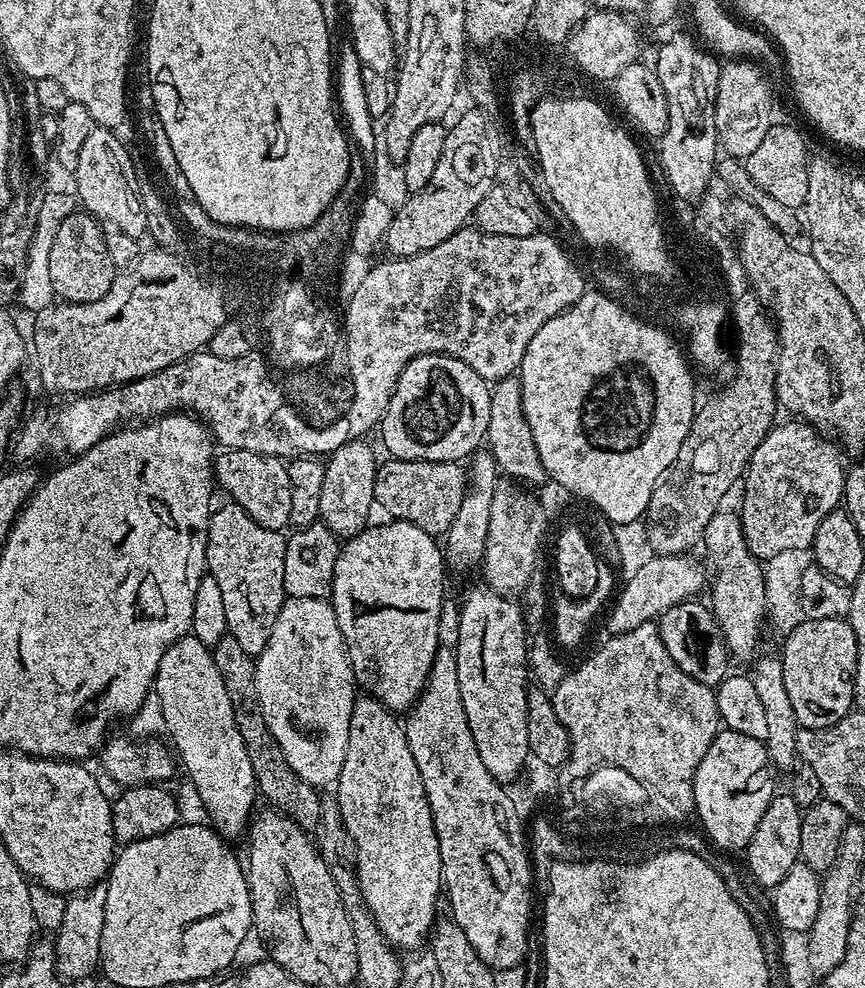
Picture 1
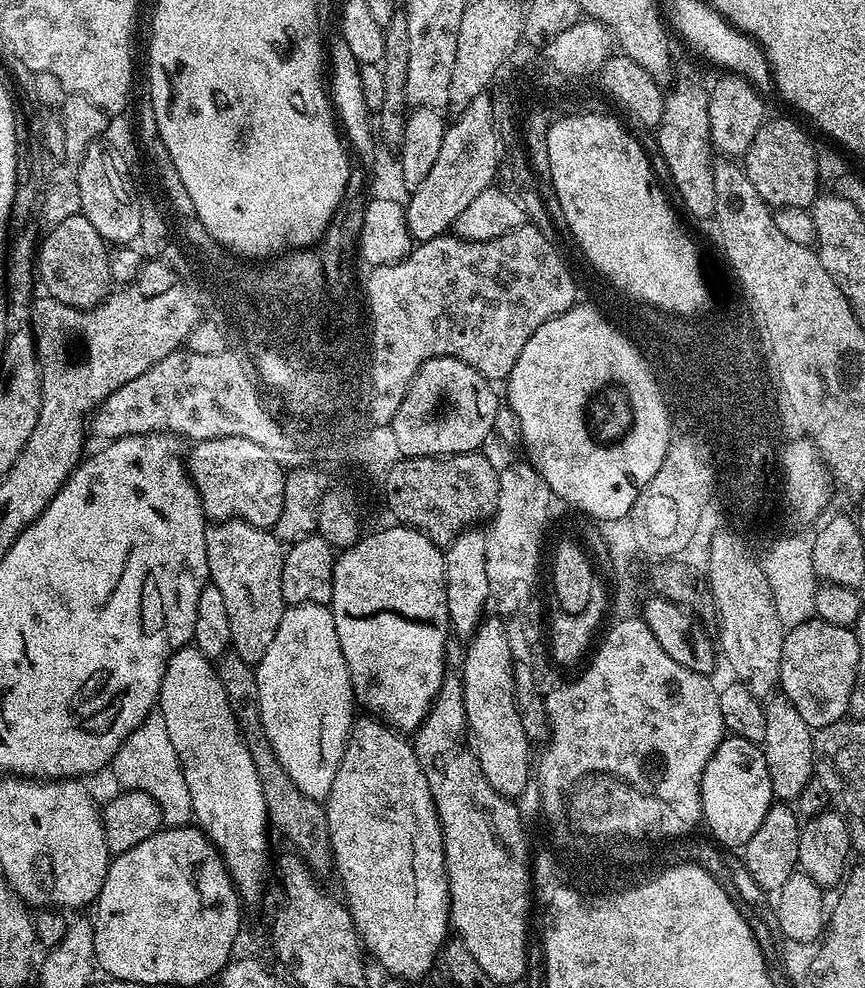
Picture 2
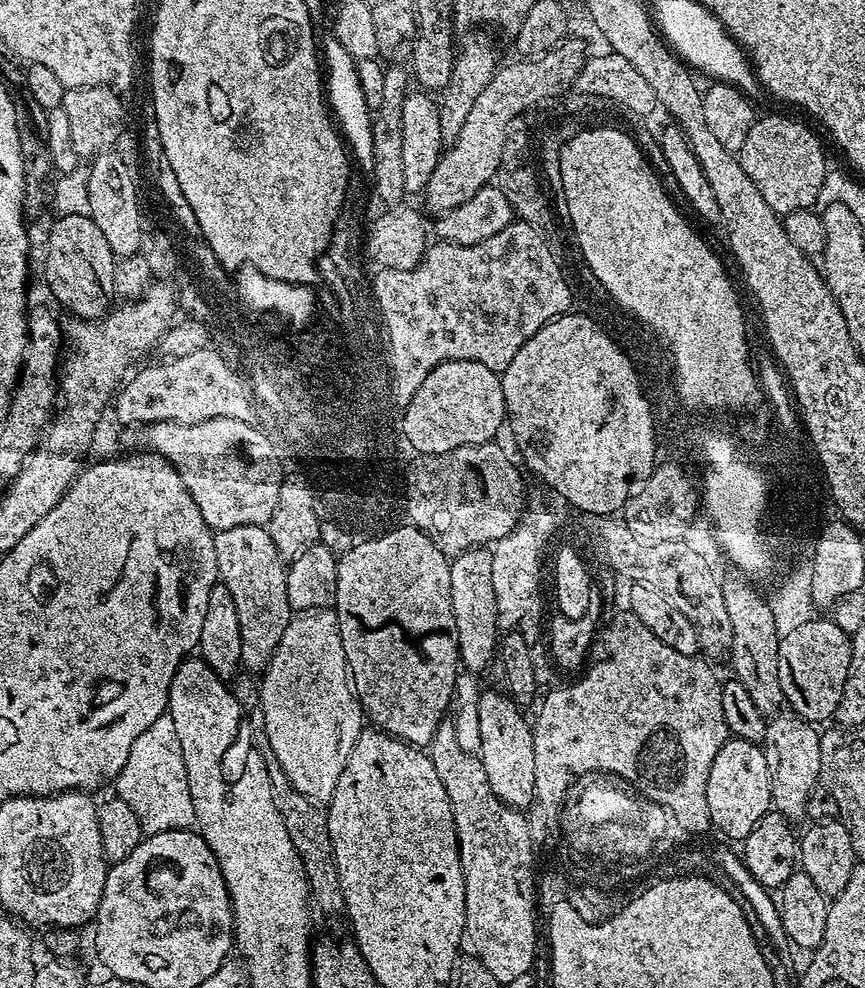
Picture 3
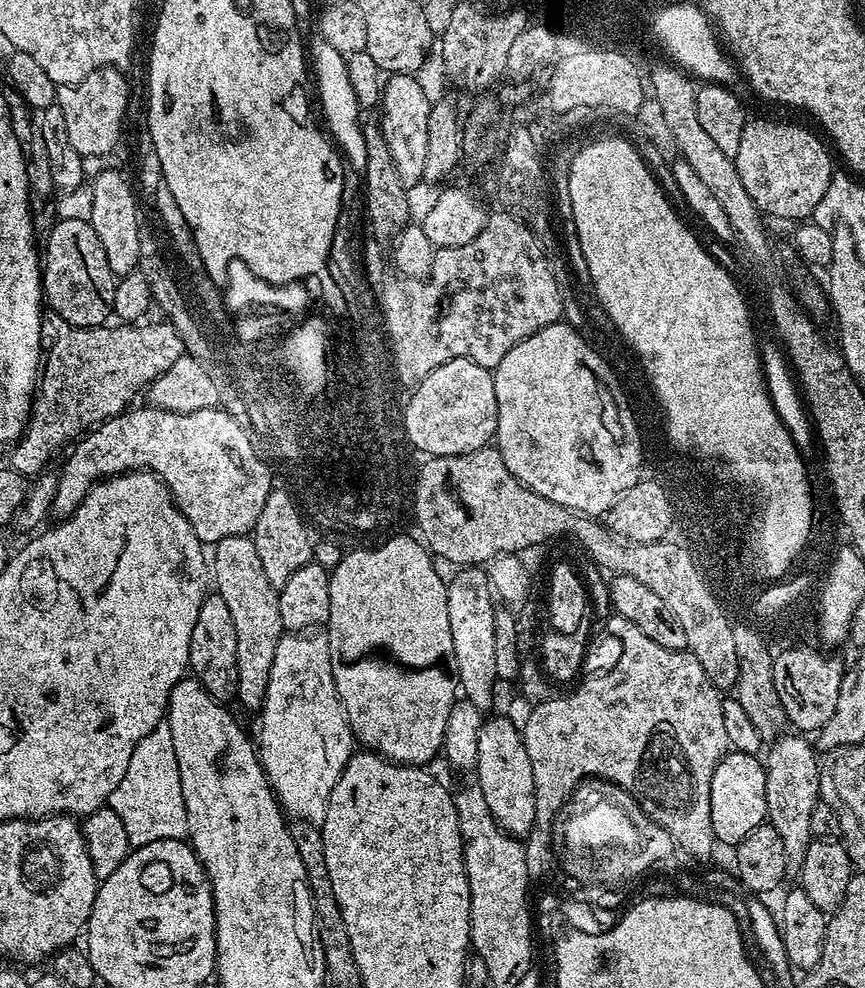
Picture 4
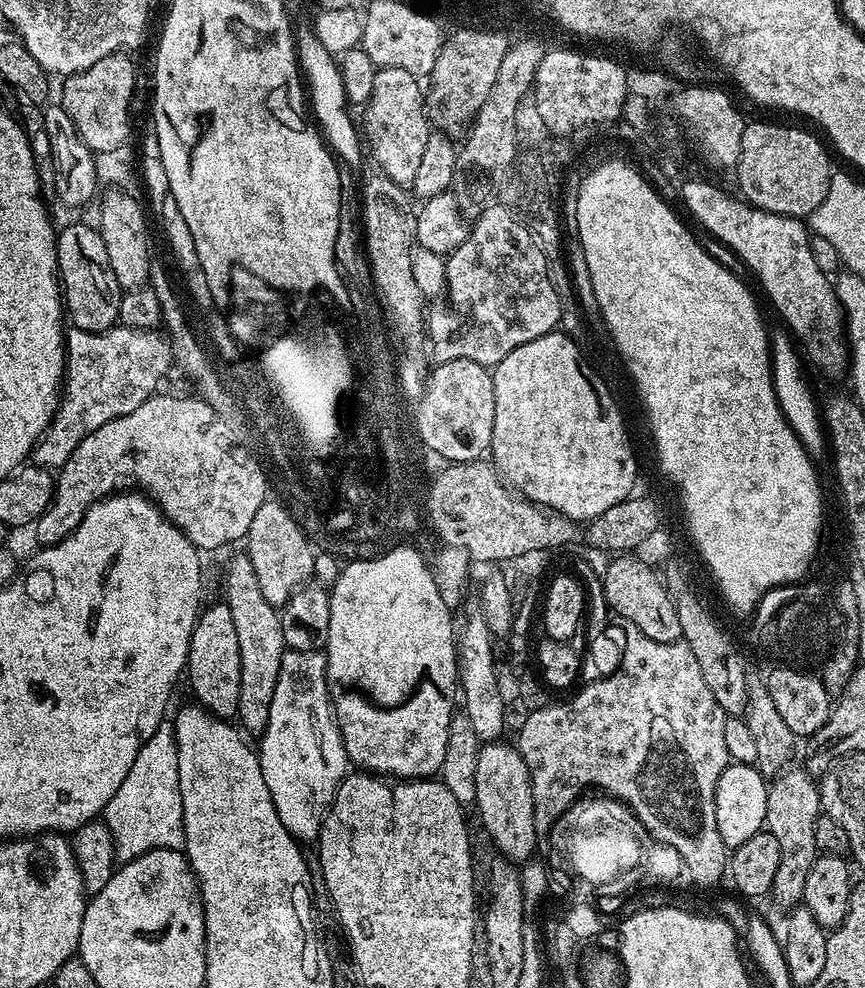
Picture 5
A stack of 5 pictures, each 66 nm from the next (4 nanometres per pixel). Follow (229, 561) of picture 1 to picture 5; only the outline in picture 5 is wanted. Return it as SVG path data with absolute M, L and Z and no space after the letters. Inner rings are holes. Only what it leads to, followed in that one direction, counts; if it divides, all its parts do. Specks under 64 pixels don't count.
M247 554L234 557L225 566L222 600L228 605L230 615L234 617L234 630L238 630L238 650L242 658L242 686L236 711L238 724L245 733L260 734L268 725L270 702L274 698L274 686L278 682L286 649L278 608L271 605L262 594L254 566Z

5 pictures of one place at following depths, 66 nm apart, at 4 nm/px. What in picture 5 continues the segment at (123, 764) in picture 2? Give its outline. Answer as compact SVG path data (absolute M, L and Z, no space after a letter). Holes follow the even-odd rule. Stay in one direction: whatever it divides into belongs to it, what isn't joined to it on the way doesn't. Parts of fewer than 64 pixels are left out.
M164 719L147 742L138 750L126 782L118 786L118 794L110 798L102 820L113 838L115 859L127 862L159 848L184 847L184 815L182 794L178 790L178 746L176 729L171 719Z

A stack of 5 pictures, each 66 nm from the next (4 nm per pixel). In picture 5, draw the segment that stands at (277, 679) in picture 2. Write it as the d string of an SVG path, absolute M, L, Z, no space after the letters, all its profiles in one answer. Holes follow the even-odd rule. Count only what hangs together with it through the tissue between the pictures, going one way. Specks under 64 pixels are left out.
M285 651L284 657L282 658L280 673L278 674L278 682L274 686L274 698L270 702L270 718L268 719L268 725L264 728L259 740L260 748L258 744L258 755L260 758L262 778L266 778L266 790L270 790L270 798L274 802L274 810L278 810L278 818L282 818L282 826L286 826L288 833L290 833L297 842L305 842L304 840L315 841L324 828L324 819L328 816L328 811L332 805L333 798L336 796L338 786L342 783L350 768L350 761L344 749L342 738L340 737L340 728L336 725L336 713L332 706L332 697L328 695L328 657L323 651Z

